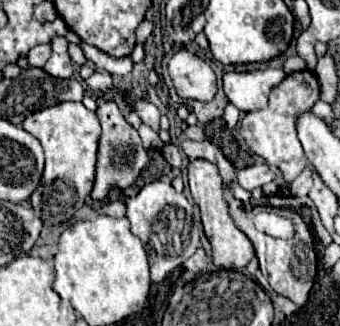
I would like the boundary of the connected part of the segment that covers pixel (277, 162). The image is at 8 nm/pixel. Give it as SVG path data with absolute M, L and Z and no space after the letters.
M309 70L305 72L295 72L285 76L285 80L275 86L269 94L269 106L265 110L257 110L257 112L247 112L245 118L241 120L239 132L245 138L247 146L261 156L271 168L277 168L283 176L285 186L281 186L281 190L289 188L289 184L307 168L307 160L305 160L305 152L301 148L301 142L297 138L295 132L295 118L305 112L311 110L313 104L319 100L319 84L315 74L311 74Z

